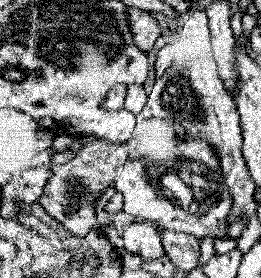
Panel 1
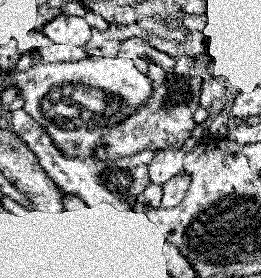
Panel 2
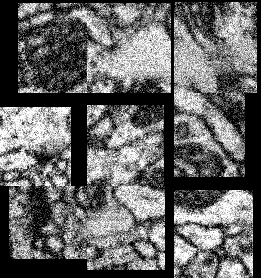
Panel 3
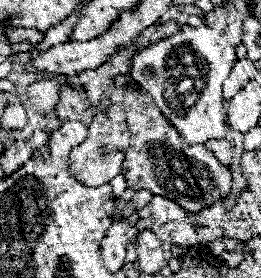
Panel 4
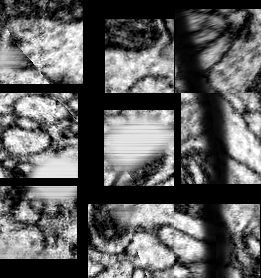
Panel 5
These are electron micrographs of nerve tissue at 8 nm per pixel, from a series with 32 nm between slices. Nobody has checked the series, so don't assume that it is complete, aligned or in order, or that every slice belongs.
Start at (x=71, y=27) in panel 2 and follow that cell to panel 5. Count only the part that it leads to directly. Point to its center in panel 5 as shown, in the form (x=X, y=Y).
(x=146, y=249)

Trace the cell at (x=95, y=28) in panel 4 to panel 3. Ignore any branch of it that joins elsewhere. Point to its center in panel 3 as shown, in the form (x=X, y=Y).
(x=252, y=87)

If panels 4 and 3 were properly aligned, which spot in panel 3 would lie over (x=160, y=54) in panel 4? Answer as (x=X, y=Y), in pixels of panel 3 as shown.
(x=205, y=141)

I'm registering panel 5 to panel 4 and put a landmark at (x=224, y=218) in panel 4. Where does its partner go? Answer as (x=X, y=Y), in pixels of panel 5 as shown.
(x=65, y=204)

